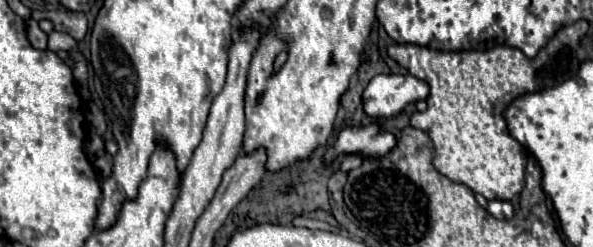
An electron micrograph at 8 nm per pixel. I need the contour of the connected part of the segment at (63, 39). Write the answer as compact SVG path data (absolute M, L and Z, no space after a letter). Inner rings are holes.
M53 31L48 35L48 50L71 50L77 46L77 41L69 34L64 32Z

